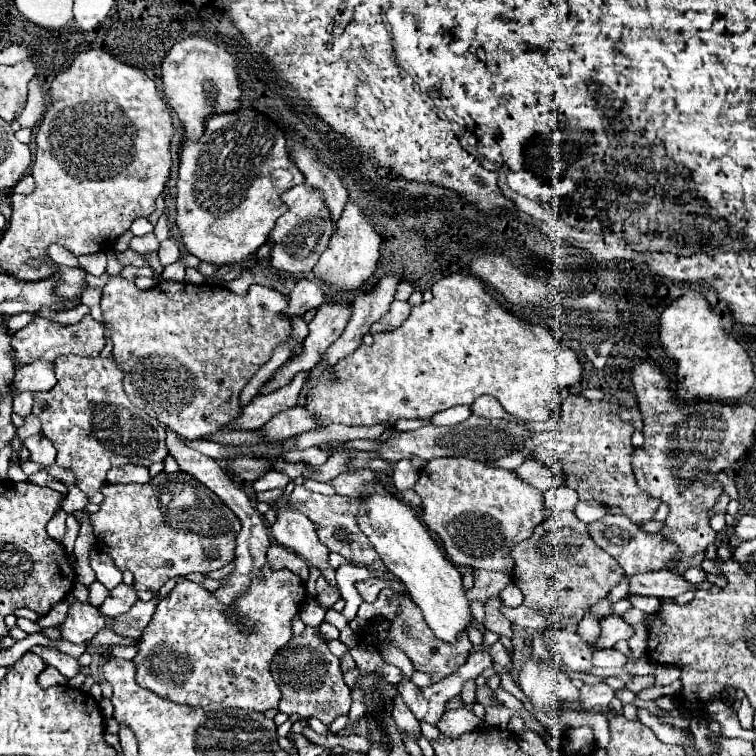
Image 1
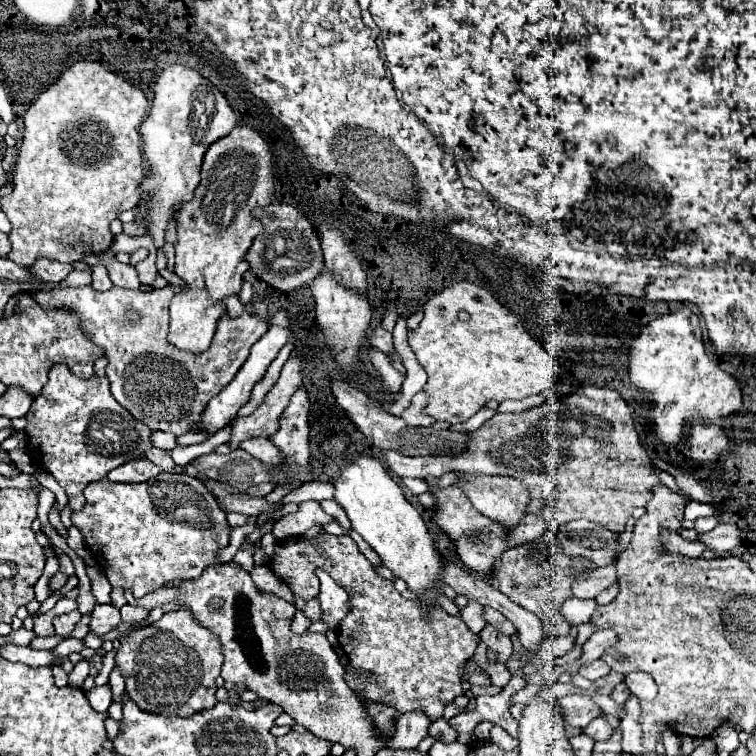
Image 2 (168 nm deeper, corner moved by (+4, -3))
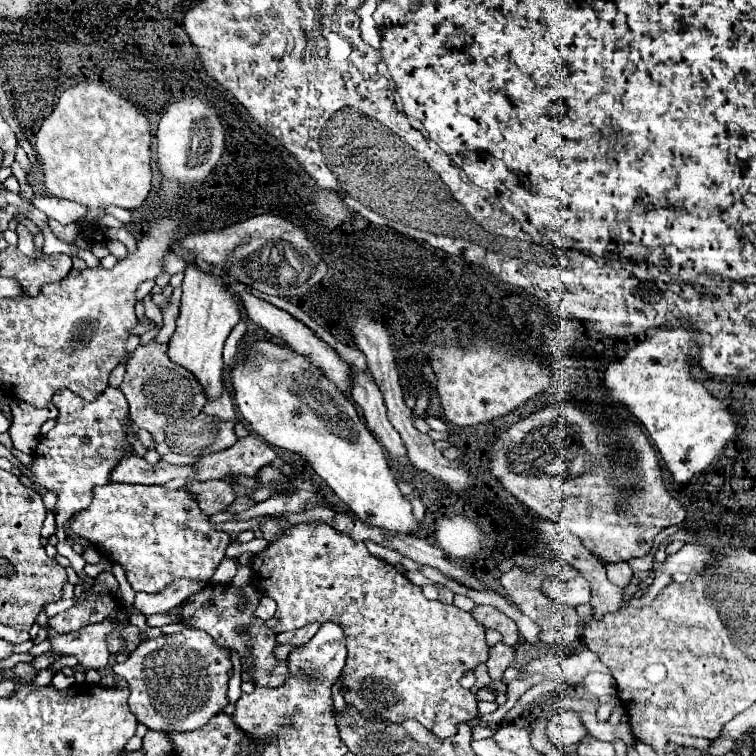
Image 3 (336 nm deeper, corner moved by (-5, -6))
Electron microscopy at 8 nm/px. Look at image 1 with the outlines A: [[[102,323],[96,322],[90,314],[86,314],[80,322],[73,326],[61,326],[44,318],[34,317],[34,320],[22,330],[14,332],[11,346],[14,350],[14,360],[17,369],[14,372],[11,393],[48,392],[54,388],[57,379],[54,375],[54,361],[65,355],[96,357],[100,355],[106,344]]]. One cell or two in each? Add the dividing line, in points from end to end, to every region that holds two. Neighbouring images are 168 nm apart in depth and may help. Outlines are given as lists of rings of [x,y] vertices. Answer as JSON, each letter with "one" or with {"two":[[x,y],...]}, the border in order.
{"A":{"two":[[52,363],[43,359],[36,359],[17,367]]}}

